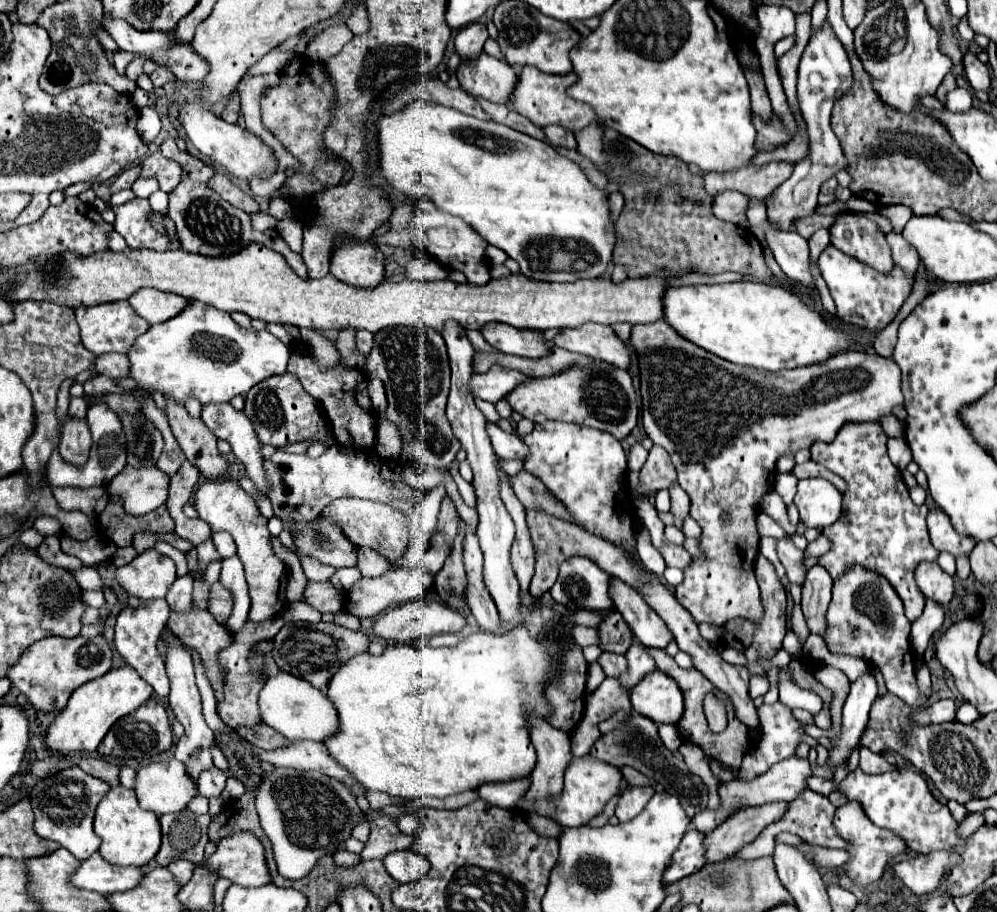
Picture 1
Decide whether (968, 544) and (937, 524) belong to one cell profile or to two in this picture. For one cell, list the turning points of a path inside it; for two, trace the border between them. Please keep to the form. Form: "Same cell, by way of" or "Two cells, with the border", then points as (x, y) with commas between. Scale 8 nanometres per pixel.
Same cell, by way of (960, 551)

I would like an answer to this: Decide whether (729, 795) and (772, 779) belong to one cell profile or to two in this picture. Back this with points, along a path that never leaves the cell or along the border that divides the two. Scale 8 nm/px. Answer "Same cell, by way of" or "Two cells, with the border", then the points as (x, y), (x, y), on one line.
Same cell, by way of (751, 793)

